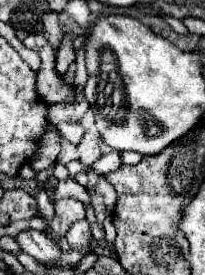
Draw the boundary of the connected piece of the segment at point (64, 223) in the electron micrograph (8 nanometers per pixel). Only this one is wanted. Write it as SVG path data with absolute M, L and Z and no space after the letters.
M61 199L55 207L55 217L49 223L49 235L53 239L63 239L69 227L85 219L85 205L75 199Z

